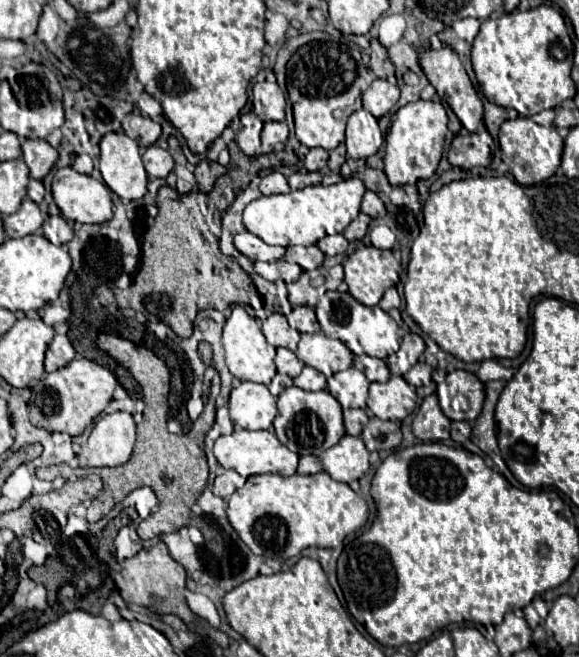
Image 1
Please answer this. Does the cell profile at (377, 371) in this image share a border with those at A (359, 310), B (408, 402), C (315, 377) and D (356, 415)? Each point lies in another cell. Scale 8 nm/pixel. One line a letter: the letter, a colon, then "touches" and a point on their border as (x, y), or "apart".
A: touches (371, 356)
B: touches (380, 382)
C: apart
D: apart

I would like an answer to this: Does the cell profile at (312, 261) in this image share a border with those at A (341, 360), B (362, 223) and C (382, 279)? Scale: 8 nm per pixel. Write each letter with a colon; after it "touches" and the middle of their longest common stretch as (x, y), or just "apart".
A: apart
B: apart
C: apart

